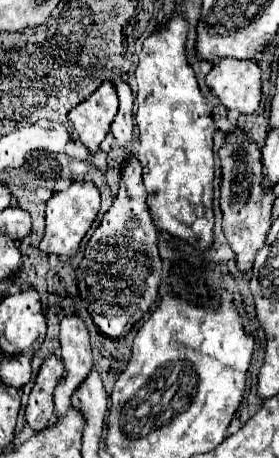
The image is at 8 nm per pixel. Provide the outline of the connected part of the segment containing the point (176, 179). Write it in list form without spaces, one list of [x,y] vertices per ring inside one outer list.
[[[175,16],[169,24],[151,34],[139,56],[137,116],[139,162],[147,190],[147,206],[159,230],[173,234],[199,250],[213,244],[213,134],[211,106],[205,102],[193,68],[185,60],[187,20]]]

